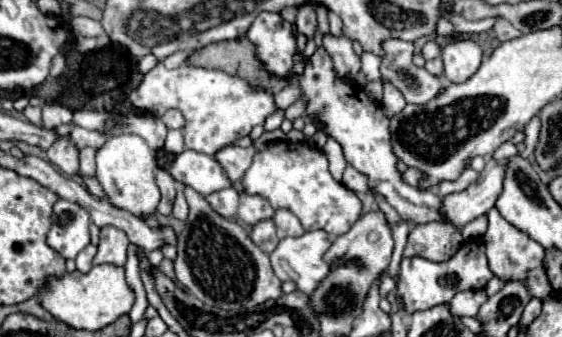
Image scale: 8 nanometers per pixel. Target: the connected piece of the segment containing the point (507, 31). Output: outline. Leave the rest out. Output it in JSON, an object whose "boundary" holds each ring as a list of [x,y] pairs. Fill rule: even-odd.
{"boundary":[[[497,17],[497,21],[495,21],[495,25],[493,25],[493,31],[495,31],[495,35],[497,35],[497,39],[499,41],[509,41],[509,39],[517,39],[521,33],[507,21],[507,19],[503,19],[503,17]]]}

